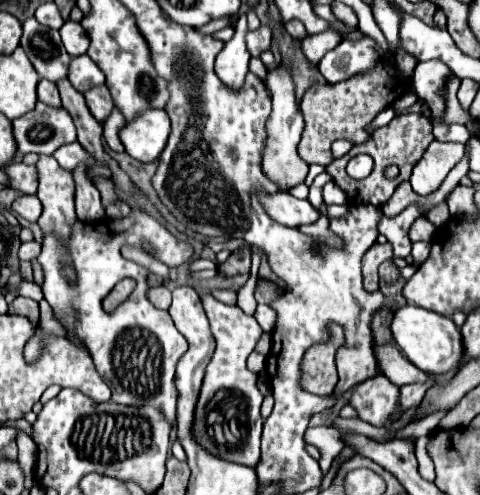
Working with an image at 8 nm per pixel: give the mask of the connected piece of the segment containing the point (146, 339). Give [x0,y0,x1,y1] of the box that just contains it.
[38,208,194,428]

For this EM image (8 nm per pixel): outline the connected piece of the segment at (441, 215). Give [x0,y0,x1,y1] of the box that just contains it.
[428,202,450,226]

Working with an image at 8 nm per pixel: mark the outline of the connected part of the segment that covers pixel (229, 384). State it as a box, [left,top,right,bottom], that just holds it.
[196,292,264,468]

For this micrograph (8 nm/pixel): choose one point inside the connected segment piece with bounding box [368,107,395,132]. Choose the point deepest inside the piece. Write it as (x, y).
(388, 114)

